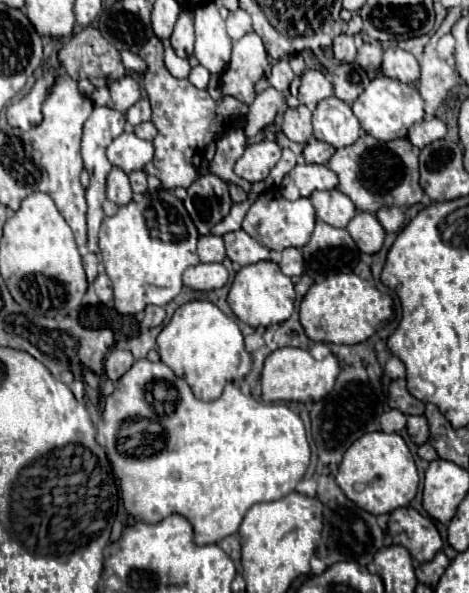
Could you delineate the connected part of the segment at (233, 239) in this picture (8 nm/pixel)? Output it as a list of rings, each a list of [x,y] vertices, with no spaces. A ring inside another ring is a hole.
[[[243,229],[231,231],[223,235],[227,257],[239,265],[251,265],[269,259],[269,249],[259,245],[253,237],[249,237]]]

